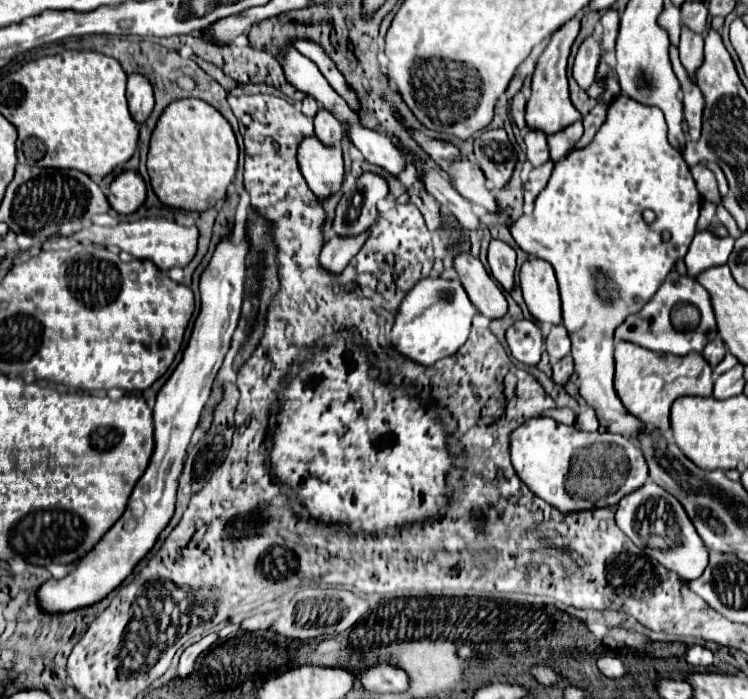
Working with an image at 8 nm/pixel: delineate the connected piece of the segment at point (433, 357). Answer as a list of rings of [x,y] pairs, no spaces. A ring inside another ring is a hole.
[[[432,276],[422,278],[416,286],[408,290],[398,308],[390,332],[390,344],[404,358],[422,366],[432,366],[434,362],[452,356],[468,340],[474,314],[476,308],[468,300],[460,280],[444,280]]]

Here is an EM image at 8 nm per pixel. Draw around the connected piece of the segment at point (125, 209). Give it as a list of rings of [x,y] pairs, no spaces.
[[[126,170],[112,180],[108,202],[118,214],[124,216],[134,214],[144,200],[146,200],[146,182],[138,172]]]

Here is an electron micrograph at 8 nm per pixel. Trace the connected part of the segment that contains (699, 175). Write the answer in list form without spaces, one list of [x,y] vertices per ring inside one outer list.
[[[696,164],[696,166],[692,166],[692,176],[696,180],[696,186],[698,186],[702,198],[708,202],[720,204],[720,192],[718,192],[718,182],[716,182],[714,172],[708,170],[704,164]]]

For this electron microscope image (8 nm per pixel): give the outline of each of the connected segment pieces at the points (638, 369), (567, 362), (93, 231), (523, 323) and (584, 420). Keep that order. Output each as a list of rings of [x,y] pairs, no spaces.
[[[616,344],[616,378],[614,388],[630,414],[644,424],[652,424],[660,430],[670,428],[670,406],[680,396],[712,396],[712,366],[702,354],[690,352],[688,356],[658,354],[638,344]]]
[[[564,356],[562,360],[558,360],[558,362],[552,366],[552,370],[554,370],[554,380],[556,380],[558,384],[568,382],[568,378],[570,378],[572,372],[574,372],[572,356]]]
[[[138,220],[138,222],[122,222],[114,228],[108,226],[92,226],[88,228],[90,232],[90,240],[98,242],[98,244],[112,244],[118,246],[120,250],[136,256],[136,258],[144,258],[144,260],[152,260],[162,272],[174,268],[174,266],[186,266],[194,254],[196,254],[196,242],[198,242],[198,228],[196,226],[180,226],[172,220]]]
[[[516,320],[506,332],[506,342],[518,362],[526,366],[536,366],[540,362],[542,332],[532,320]]]
[[[589,407],[576,418],[575,427],[586,432],[595,432],[598,430],[599,422],[592,407]]]

